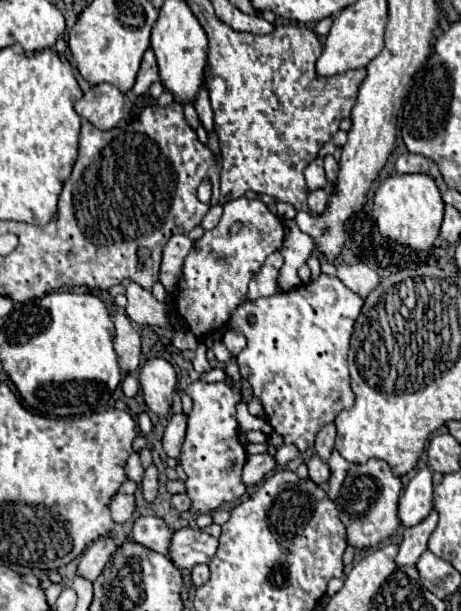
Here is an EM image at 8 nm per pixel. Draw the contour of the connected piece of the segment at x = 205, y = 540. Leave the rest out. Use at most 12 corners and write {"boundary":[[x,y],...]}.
{"boundary":[[181,528],[169,556],[177,568],[209,562],[217,538]]}

